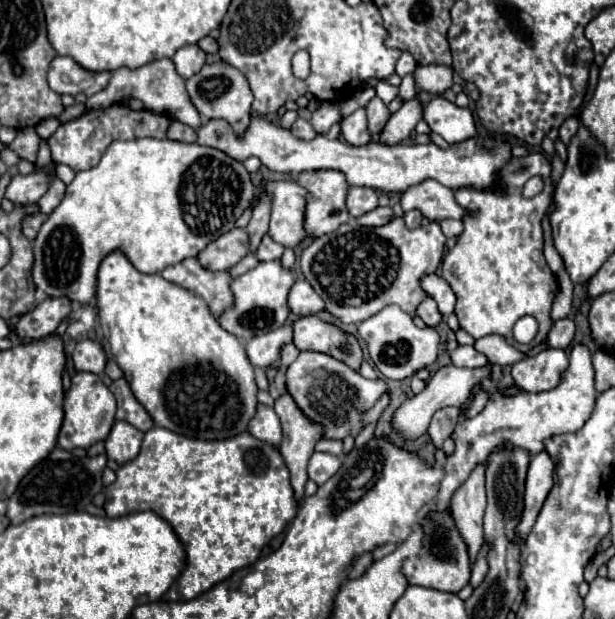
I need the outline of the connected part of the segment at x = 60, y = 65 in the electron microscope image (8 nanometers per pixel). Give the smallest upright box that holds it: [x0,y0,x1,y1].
[49,55,111,97]

